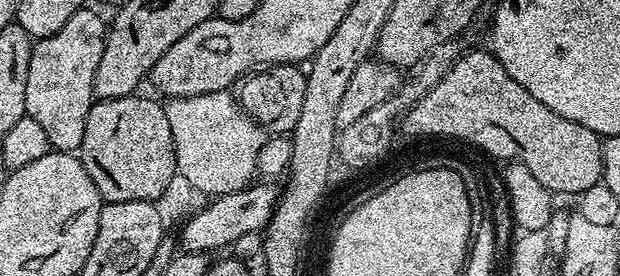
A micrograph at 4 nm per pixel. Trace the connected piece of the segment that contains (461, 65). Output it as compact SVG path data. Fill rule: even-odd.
M472 50L469 54L468 51L461 53L460 59L453 64L450 72L446 72L446 76L442 76L442 80L438 80L438 84L434 84L434 88L430 88L430 92L422 100L418 100L408 109L402 119L403 129L408 129L412 134L441 134L444 138L457 138L458 141L469 142L472 146L481 146L486 153L493 154L496 158L504 158L505 163L522 162L526 168L530 168L530 172L534 172L535 178L556 196L580 194L591 186L599 187L604 176L604 143L601 135L595 134L590 128L582 128L582 124L574 124L574 120L566 120L566 116L558 116L558 112L546 108L546 104L542 104L538 96L530 96L530 92L526 92L526 88L522 88L522 84L518 84L518 80L514 80L514 76L510 76L506 68L502 68L495 54L484 50Z

